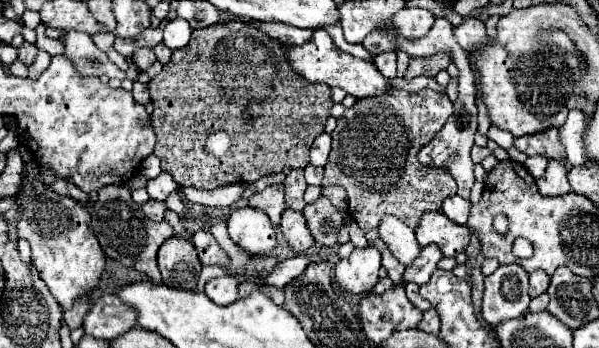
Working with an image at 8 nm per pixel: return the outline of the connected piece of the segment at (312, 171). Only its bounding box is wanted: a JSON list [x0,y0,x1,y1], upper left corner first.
[305,165,323,185]

